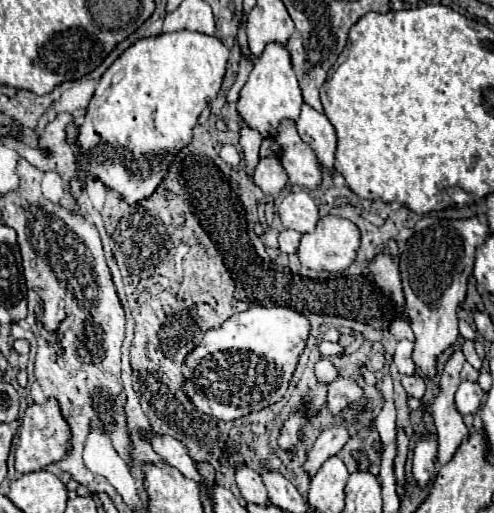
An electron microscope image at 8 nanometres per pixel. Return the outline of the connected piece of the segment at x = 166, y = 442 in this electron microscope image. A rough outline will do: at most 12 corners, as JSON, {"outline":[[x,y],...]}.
{"outline":[[149,433],[155,451],[197,485],[203,477],[195,469],[181,441]]}

